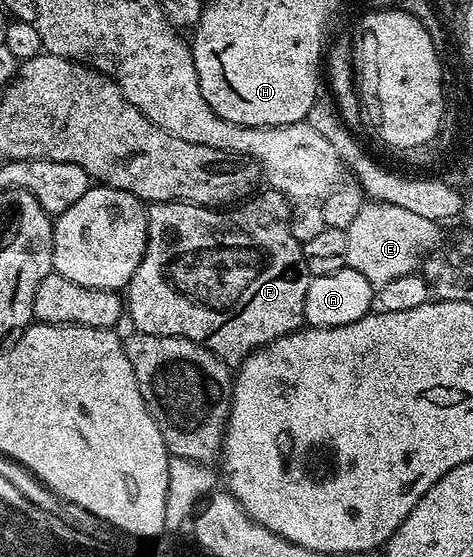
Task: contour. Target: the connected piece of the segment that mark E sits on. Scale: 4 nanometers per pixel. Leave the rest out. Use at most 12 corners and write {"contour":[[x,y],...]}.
{"contour":[[364,201],[346,265],[375,288],[418,269],[438,223]]}

